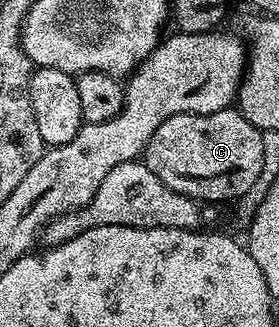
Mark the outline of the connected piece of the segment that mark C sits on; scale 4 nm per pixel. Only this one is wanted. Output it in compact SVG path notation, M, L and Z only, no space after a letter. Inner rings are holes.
M235 107L214 114L174 114L158 126L142 160L178 194L203 202L235 202L258 180L263 168L263 132Z

